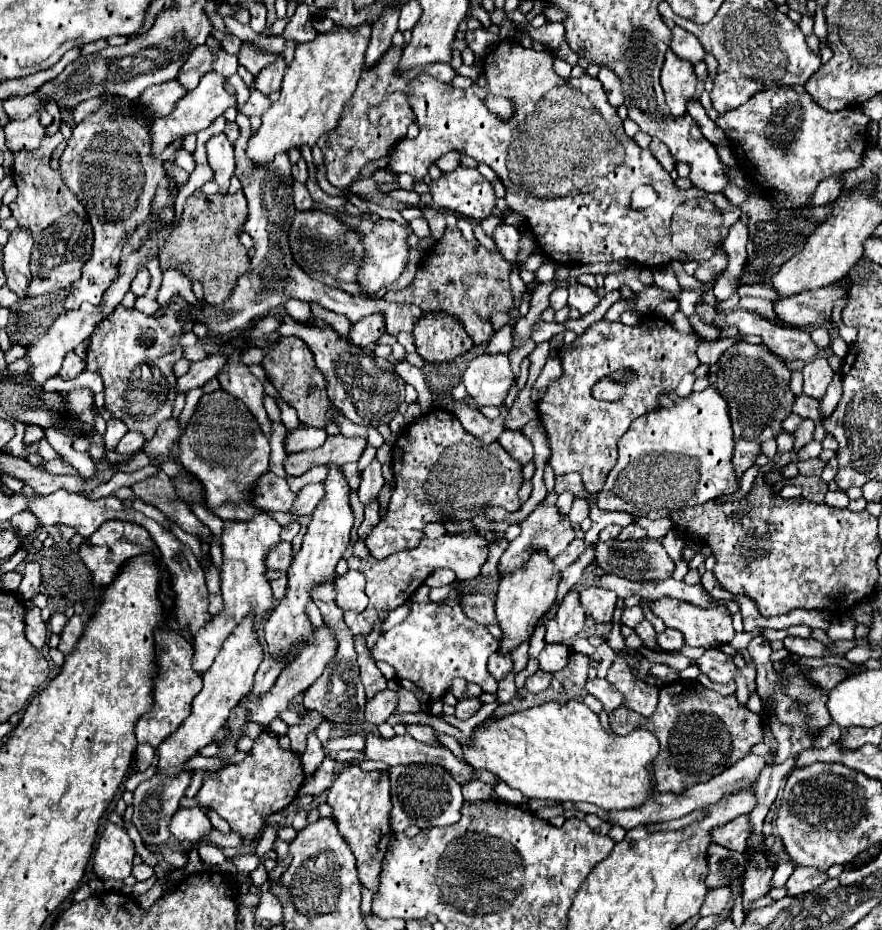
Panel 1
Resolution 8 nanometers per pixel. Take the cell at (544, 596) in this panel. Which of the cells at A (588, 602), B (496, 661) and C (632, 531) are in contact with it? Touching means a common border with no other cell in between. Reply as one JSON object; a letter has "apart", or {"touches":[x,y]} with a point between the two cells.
{"A":"apart","B":{"touches":[503,652]},"C":"apart"}

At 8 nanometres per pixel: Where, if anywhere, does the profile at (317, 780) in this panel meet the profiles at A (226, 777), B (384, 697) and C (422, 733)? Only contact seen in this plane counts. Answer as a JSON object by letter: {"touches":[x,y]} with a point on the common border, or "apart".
{"A":{"touches":[301,786]},"B":"apart","C":"apart"}

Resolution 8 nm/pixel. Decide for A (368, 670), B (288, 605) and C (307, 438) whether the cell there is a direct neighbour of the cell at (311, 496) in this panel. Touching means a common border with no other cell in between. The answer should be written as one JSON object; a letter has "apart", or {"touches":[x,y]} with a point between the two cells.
{"A":"apart","B":{"touches":[319,498]},"C":"apart"}

